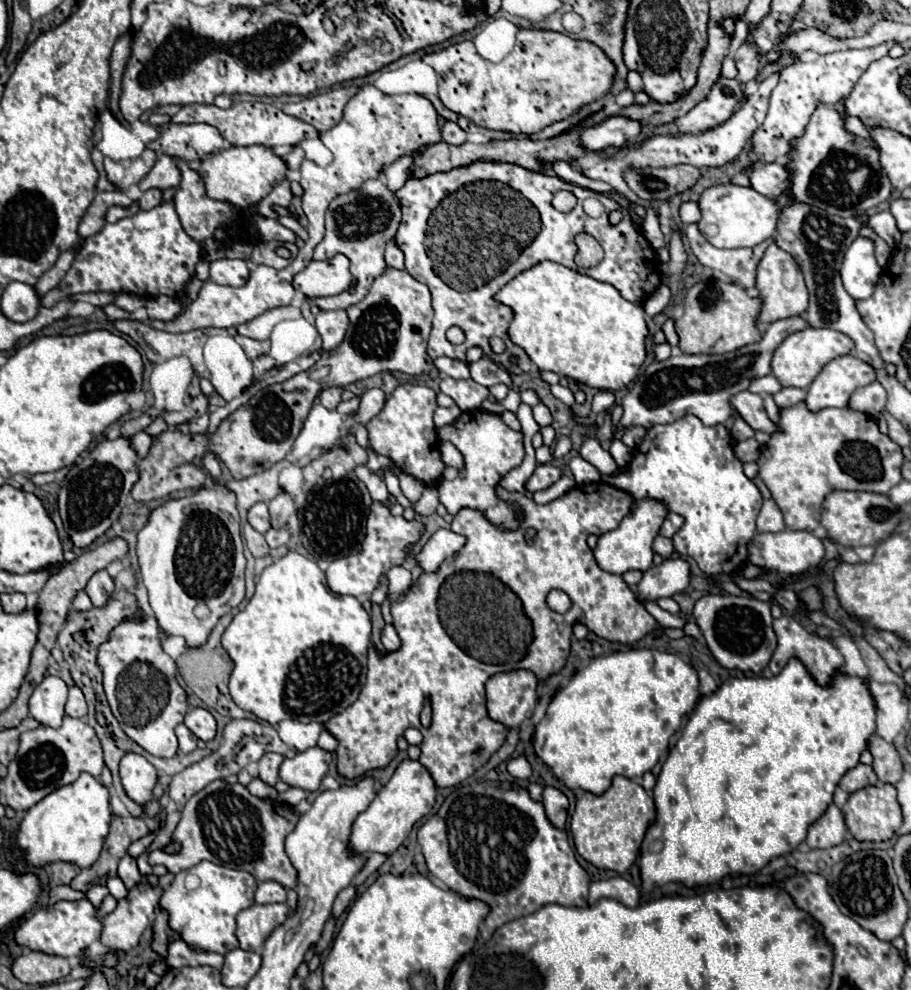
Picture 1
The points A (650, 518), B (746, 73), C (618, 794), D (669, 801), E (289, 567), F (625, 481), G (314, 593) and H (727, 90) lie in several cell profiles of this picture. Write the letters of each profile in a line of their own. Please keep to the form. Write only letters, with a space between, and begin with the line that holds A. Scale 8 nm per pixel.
A
B
C
D
E G
F
H

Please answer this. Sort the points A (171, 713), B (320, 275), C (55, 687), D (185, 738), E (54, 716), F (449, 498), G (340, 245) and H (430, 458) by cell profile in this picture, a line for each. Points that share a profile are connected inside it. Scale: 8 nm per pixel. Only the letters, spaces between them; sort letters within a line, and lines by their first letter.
A
B
C E
D
F
G
H

